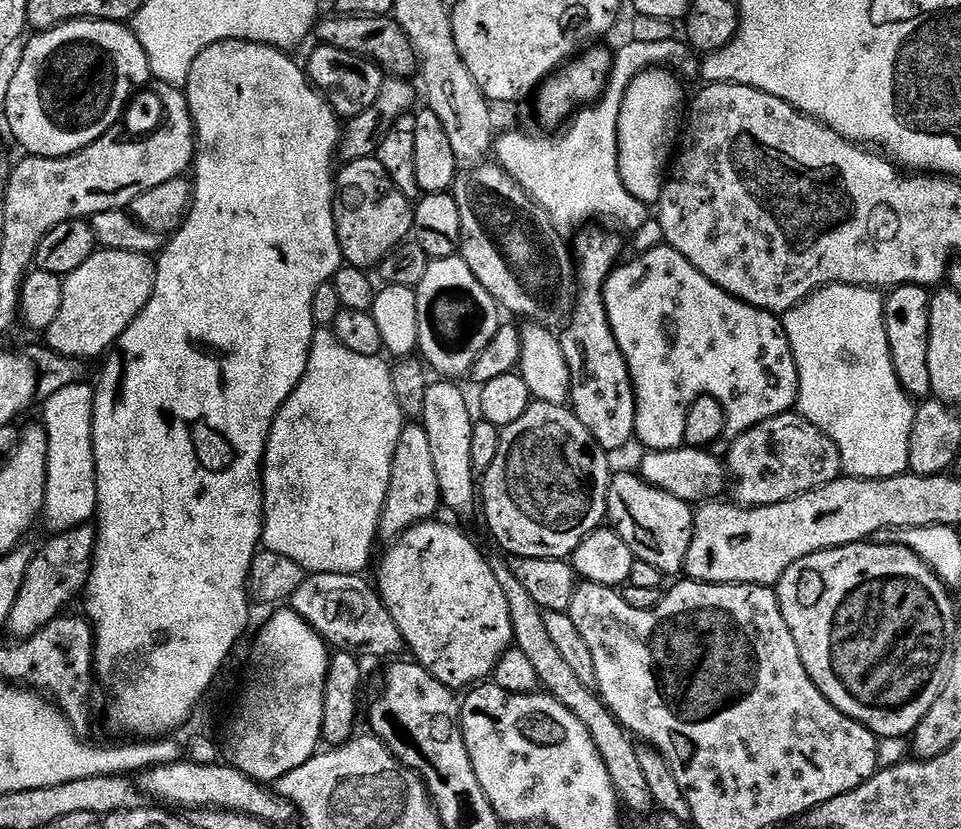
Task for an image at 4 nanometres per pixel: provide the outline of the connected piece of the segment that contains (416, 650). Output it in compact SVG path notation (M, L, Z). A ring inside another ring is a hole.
M421 520L387 545L388 553L380 560L378 591L386 610L390 610L390 618L394 618L398 626L407 651L412 651L411 659L438 678L438 682L461 690L491 677L500 656L513 647L510 610L494 578L489 557L480 553L479 546L466 533L448 524L439 524L437 520Z

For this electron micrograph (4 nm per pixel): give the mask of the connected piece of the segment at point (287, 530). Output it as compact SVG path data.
M317 330L312 335L312 349L304 376L298 386L286 398L286 402L278 410L272 428L268 432L268 441L264 447L264 463L262 465L262 483L264 485L264 535L262 544L265 549L292 558L305 573L350 573L361 575L372 554L372 542L378 538L378 524L383 512L383 504L387 498L387 487L390 486L392 459L398 446L398 438L402 434L406 417L399 408L398 399L391 384L389 365L383 364L380 356L354 354L354 350L346 350L338 342L331 330Z

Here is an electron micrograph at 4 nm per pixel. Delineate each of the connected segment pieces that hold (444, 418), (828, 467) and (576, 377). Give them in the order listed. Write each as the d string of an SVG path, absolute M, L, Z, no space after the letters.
M450 380L437 381L436 383L434 381L429 383L426 387L420 422L423 424L430 441L430 451L433 453L434 470L438 477L440 497L446 508L448 506L454 510L464 510L473 502L474 492L476 490L477 493L478 490L477 485L476 488L474 486L476 471L470 456L472 430L475 423L474 416L470 414L465 394L460 387L454 385L457 383Z
M795 411L784 412L747 428L731 441L726 455L731 499L741 506L761 508L812 492L841 475L838 446L818 426Z
M584 226L575 233L576 241L571 241L570 251L574 257L574 303L572 314L568 317L559 333L562 354L566 354L566 366L570 366L570 386L572 387L572 399L570 407L578 422L594 434L598 446L602 446L605 452L615 454L619 448L624 448L628 443L633 443L636 435L636 395L630 378L630 370L626 366L626 358L618 346L618 342L612 333L612 327L606 314L604 305L604 282L617 267L621 259L620 251L624 244L620 241L621 233L616 230L607 232L607 227L592 228Z

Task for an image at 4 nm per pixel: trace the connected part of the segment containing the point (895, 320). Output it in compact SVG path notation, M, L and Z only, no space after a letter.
M898 284L884 296L884 325L886 326L886 342L890 346L890 358L894 362L898 382L913 398L927 397L932 390L930 386L930 361L928 359L928 354L930 354L929 299L929 289L923 284Z

